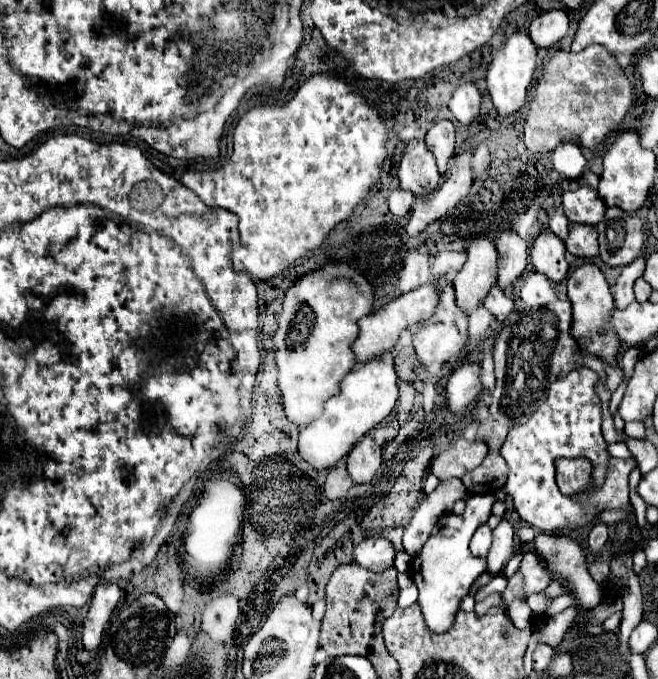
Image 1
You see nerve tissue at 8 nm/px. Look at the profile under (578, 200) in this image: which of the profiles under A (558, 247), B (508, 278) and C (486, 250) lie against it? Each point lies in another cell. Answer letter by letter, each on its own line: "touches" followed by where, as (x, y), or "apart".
A: apart
B: apart
C: apart

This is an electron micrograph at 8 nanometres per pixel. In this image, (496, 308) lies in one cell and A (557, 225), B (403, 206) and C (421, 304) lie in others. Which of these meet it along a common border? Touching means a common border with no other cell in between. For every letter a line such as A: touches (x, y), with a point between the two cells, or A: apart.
A: apart
B: apart
C: apart

